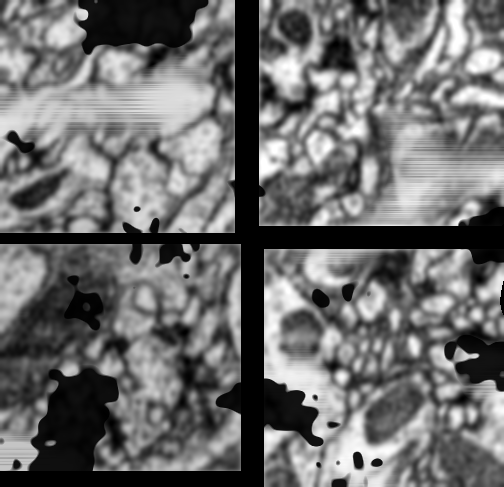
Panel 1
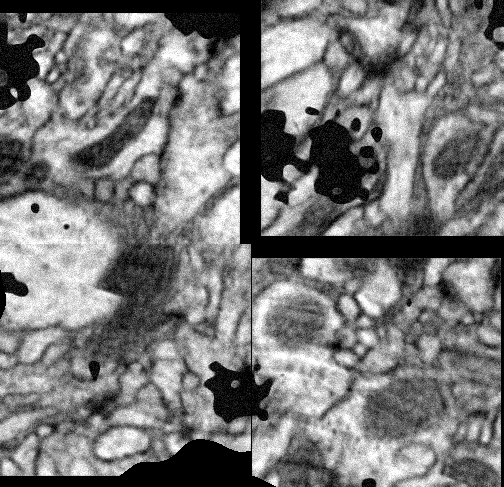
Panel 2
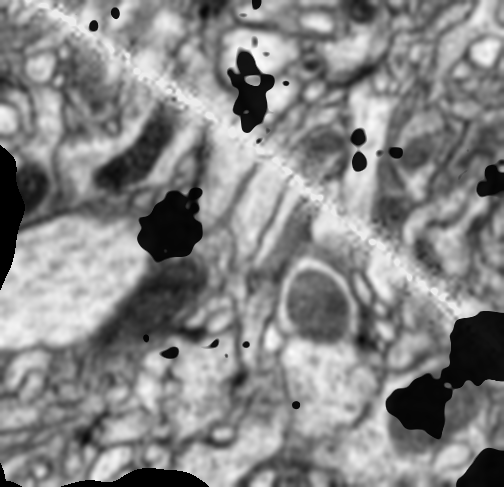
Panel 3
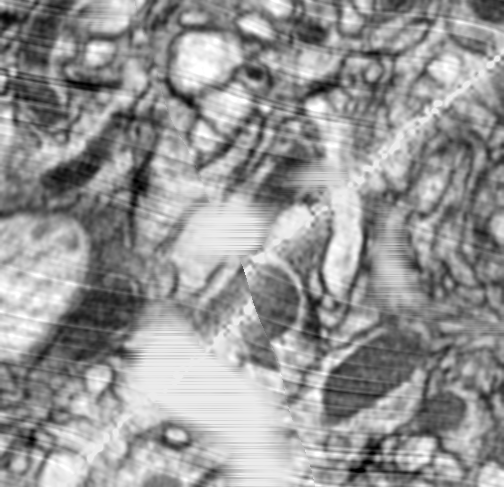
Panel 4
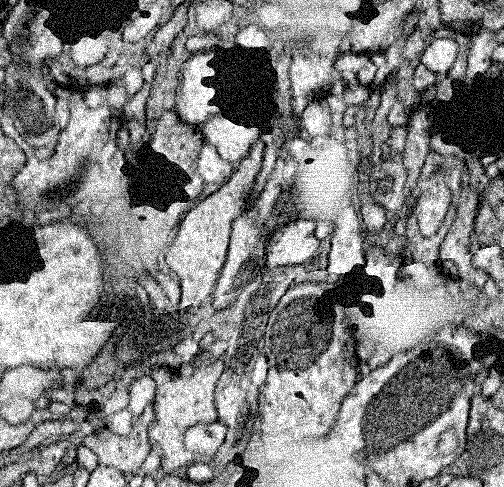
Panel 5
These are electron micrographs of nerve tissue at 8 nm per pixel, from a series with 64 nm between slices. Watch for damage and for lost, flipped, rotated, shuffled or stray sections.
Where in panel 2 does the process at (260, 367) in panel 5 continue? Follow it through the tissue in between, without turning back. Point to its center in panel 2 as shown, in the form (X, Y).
(244, 336)

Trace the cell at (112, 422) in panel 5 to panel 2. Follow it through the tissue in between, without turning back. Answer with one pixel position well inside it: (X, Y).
(167, 375)

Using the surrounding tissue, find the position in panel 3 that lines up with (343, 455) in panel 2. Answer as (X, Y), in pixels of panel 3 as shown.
(347, 455)

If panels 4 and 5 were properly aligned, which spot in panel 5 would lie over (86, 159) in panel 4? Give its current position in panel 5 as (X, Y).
(75, 173)

